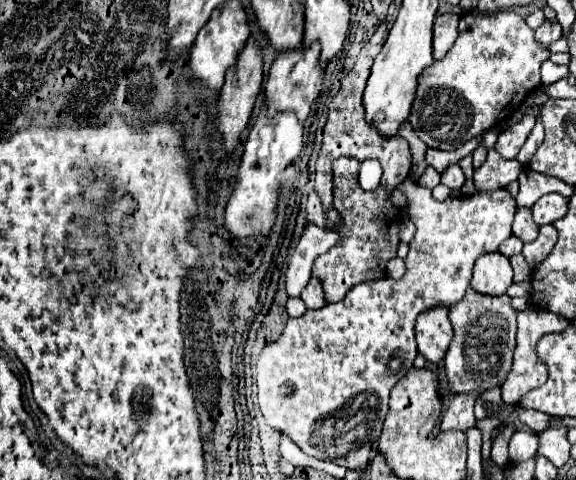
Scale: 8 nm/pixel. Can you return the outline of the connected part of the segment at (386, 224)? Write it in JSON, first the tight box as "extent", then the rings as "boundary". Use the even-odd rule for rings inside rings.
{"extent":[312,157,404,303],"boundary":[[[340,157],[334,161],[334,207],[340,211],[344,225],[338,229],[340,243],[334,245],[328,253],[320,255],[312,267],[312,276],[322,283],[326,303],[342,301],[344,293],[362,281],[384,277],[386,263],[396,257],[400,243],[398,223],[404,215],[392,205],[390,191],[382,187],[378,187],[376,191],[364,191],[358,185],[358,173],[358,159]]]}

